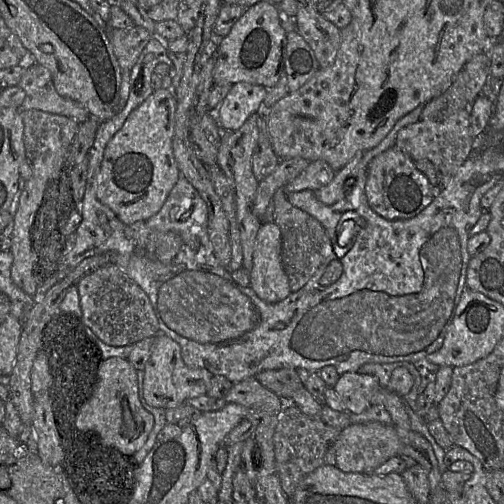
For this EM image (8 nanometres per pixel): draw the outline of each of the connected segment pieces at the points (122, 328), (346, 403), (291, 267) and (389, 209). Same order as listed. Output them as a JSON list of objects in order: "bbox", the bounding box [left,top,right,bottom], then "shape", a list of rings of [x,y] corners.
[{"bbox":[77,263,160,347],"shape":[[[110,263],[86,275],[77,283],[77,288],[83,326],[89,327],[105,344],[115,347],[129,346],[160,333],[148,296],[116,264]]]},{"bbox":[334,372,380,414],"shape":[[[346,372],[339,376],[334,390],[340,397],[345,412],[360,414],[370,407],[380,383],[376,376],[358,372]]]},{"bbox":[273,188,333,291],"shape":[[[280,188],[273,196],[274,222],[282,235],[282,265],[289,278],[290,291],[300,290],[315,275],[324,258],[333,250],[331,239],[327,236],[321,223],[304,212],[292,206],[286,198],[284,188]]]},{"bbox":[366,146,436,220],"shape":[[[393,146],[376,156],[367,169],[366,197],[371,209],[387,220],[404,220],[418,215],[434,199],[436,188],[415,165],[415,161]]]}]

